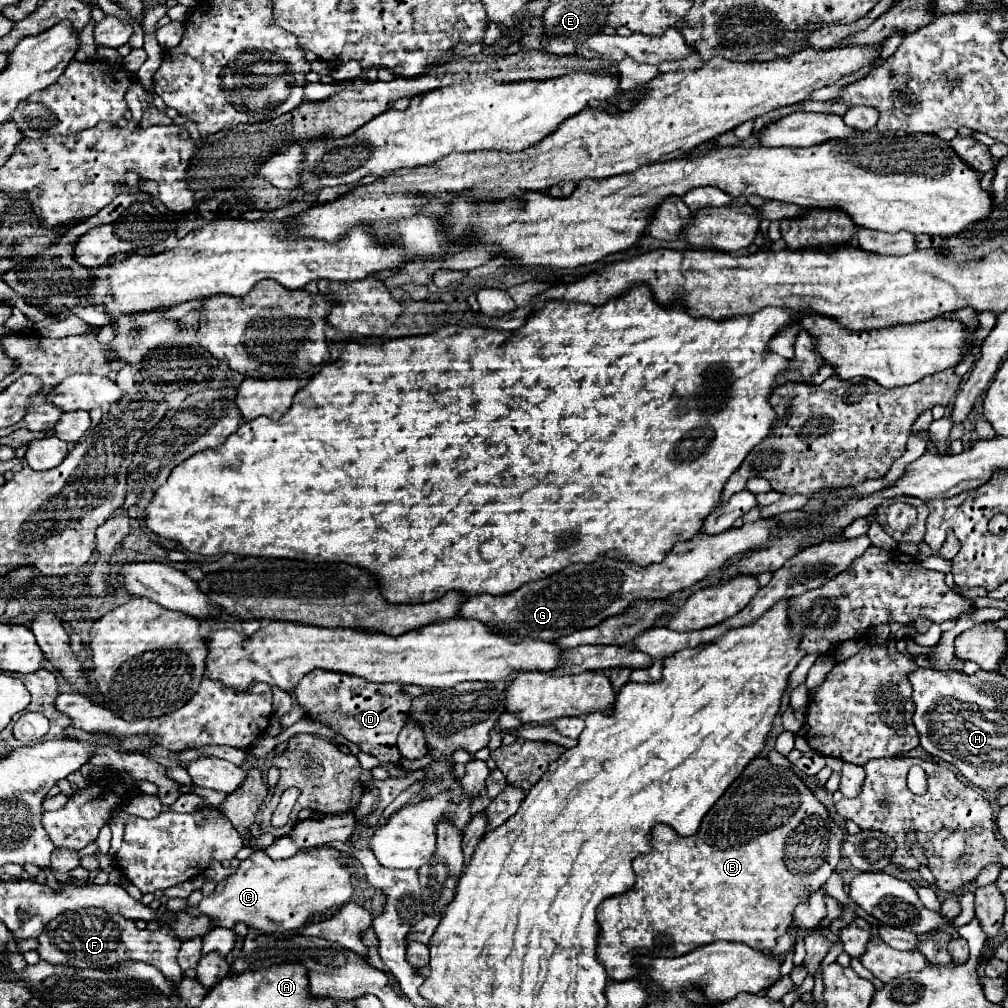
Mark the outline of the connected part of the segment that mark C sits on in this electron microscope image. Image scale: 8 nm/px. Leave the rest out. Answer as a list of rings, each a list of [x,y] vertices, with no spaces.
[[[312,848],[308,852],[298,852],[292,858],[286,860],[272,860],[266,856],[264,850],[254,850],[250,858],[240,862],[236,874],[230,878],[222,880],[216,890],[210,896],[204,896],[198,906],[186,906],[184,912],[190,916],[208,916],[212,928],[222,926],[222,928],[234,928],[238,922],[244,922],[248,928],[260,930],[260,932],[288,932],[288,930],[298,930],[302,928],[314,914],[320,914],[330,908],[340,908],[352,894],[352,884],[350,884],[350,872],[346,864],[340,860],[340,850],[334,848]]]

